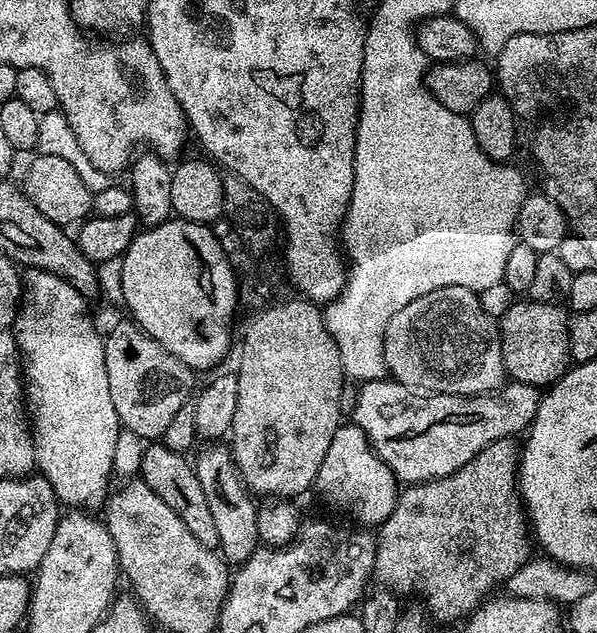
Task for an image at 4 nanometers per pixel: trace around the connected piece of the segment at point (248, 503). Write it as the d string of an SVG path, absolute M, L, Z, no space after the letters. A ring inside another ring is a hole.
M223 444L204 446L207 447L193 458L193 465L197 480L201 480L201 489L205 491L205 500L213 512L213 520L217 524L218 549L228 563L242 564L245 560L249 560L249 556L253 556L253 552L261 545L257 532L259 506L244 484L242 476L239 475L230 449Z

